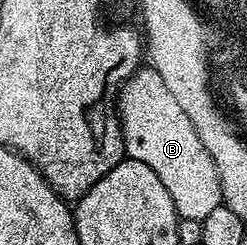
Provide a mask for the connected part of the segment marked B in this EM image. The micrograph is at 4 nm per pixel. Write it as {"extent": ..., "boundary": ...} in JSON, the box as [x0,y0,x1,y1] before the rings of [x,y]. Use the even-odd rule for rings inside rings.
{"extent":[118,67,222,221],"boundary":[[[144,67],[131,81],[127,81],[118,94],[120,126],[124,136],[124,152],[131,160],[146,163],[166,186],[175,211],[181,220],[203,221],[214,207],[222,204],[220,180],[214,159],[206,151],[194,123],[186,119],[186,111],[178,107],[174,95],[162,83],[162,75],[151,67]]]}

